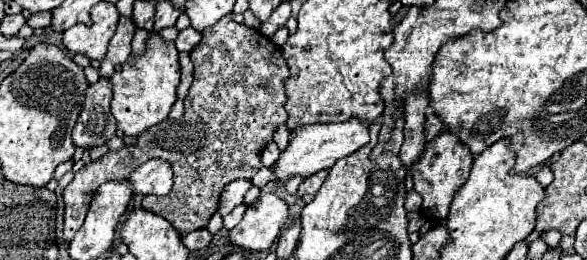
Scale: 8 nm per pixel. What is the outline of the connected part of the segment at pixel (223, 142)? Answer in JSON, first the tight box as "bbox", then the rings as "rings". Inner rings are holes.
{"bbox":[63,16,289,242],"rings":[[[233,16],[221,18],[215,26],[201,32],[203,38],[199,46],[191,50],[191,62],[195,66],[193,72],[193,86],[189,88],[189,94],[185,98],[185,114],[181,120],[165,120],[157,126],[151,126],[137,138],[137,146],[125,146],[119,152],[109,152],[97,162],[91,162],[89,166],[83,166],[73,182],[63,190],[65,200],[65,226],[63,226],[63,238],[65,242],[73,240],[73,234],[83,226],[85,214],[89,210],[89,202],[97,188],[105,182],[113,180],[127,180],[135,168],[139,168],[149,158],[163,158],[173,166],[175,172],[175,186],[169,196],[147,196],[143,200],[143,208],[151,210],[163,218],[167,218],[173,228],[179,234],[205,228],[209,218],[219,208],[219,198],[223,188],[233,182],[235,178],[253,178],[261,168],[261,152],[273,140],[275,130],[287,122],[285,112],[285,80],[289,78],[287,62],[281,54],[281,48],[263,36],[259,30],[247,28],[243,24],[237,24]]]}

